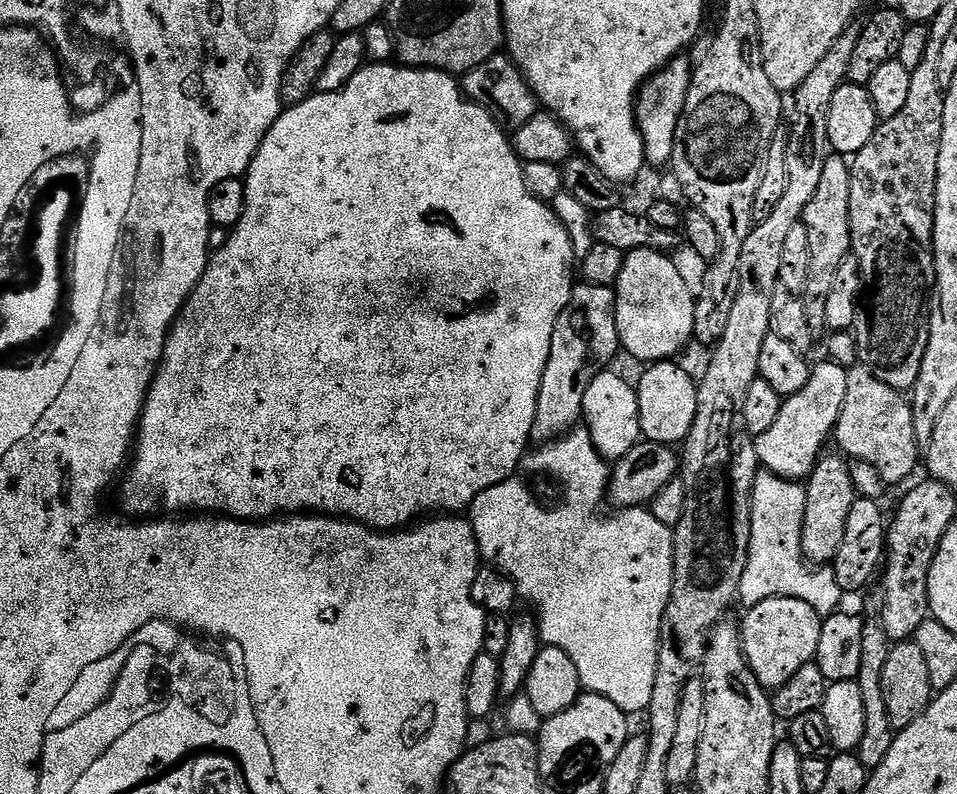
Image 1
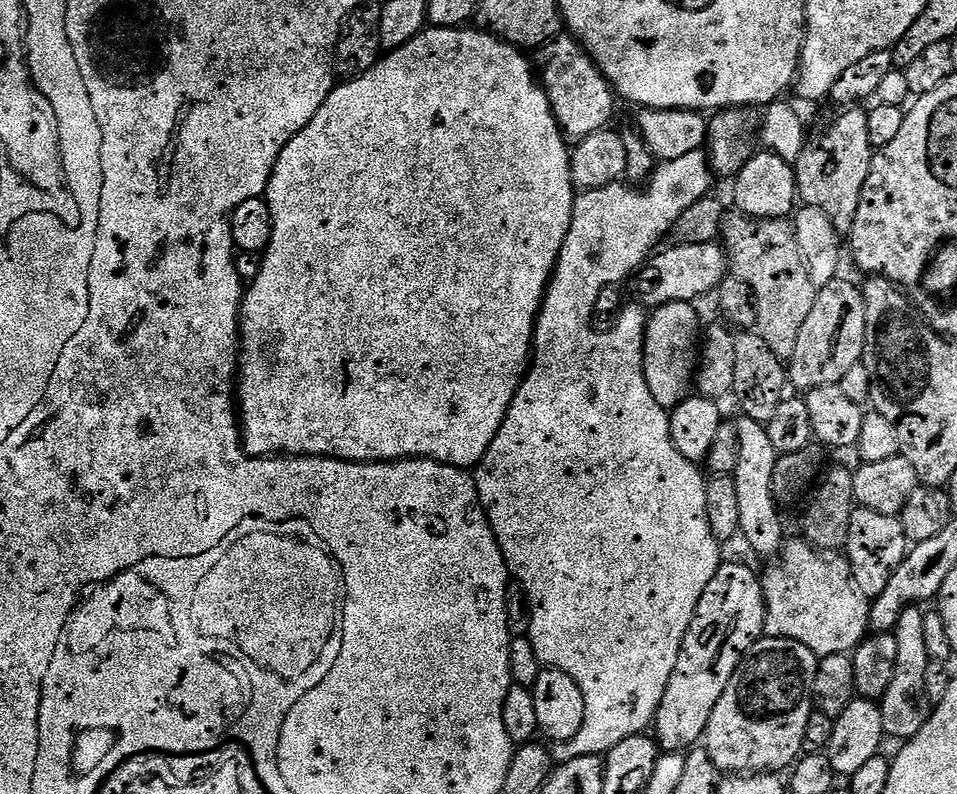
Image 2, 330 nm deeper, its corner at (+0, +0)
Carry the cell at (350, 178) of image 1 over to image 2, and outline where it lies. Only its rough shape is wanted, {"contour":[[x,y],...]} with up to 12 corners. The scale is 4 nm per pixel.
{"contour":[[425,27],[278,154],[250,456],[475,469],[570,145]]}

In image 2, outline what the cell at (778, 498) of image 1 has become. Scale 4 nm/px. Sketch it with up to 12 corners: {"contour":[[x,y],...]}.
{"contour":[[803,538],[767,580],[764,631],[818,658],[869,635],[847,559]]}

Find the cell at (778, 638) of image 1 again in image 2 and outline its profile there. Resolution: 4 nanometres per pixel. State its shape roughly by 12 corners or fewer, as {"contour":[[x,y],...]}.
{"contour":[[761,638],[702,737],[724,774],[805,751],[818,657]]}

